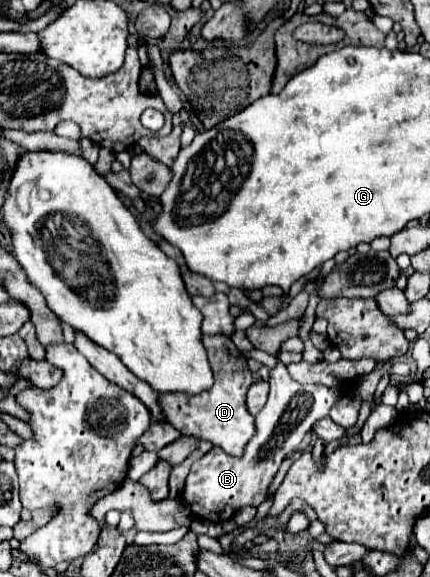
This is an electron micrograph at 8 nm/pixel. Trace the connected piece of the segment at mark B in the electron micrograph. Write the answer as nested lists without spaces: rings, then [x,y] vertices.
[[[278,363],[270,371],[270,395],[268,395],[264,409],[256,415],[256,435],[244,447],[244,455],[234,457],[234,455],[224,453],[220,447],[212,447],[202,459],[192,463],[192,469],[186,477],[186,485],[182,491],[182,501],[188,503],[192,515],[202,519],[202,521],[220,523],[220,521],[228,521],[238,509],[242,509],[246,505],[258,507],[268,497],[268,487],[270,487],[280,463],[284,461],[284,457],[298,449],[302,437],[314,427],[316,421],[328,417],[330,409],[338,403],[340,397],[342,397],[340,389],[330,389],[330,387],[326,389],[326,385],[300,385],[300,383],[296,383],[294,379],[288,377],[286,365]]]

